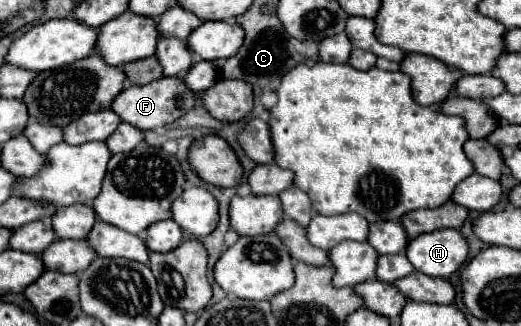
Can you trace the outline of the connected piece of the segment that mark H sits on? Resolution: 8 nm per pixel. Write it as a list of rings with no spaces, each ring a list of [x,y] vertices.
[[[433,230],[413,238],[407,246],[409,262],[427,276],[449,278],[467,260],[469,246],[459,230]]]

